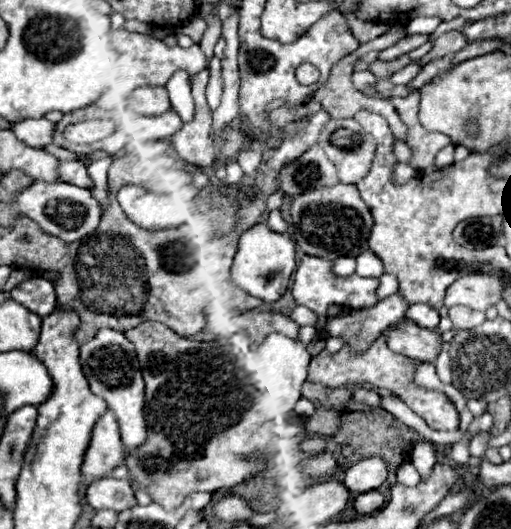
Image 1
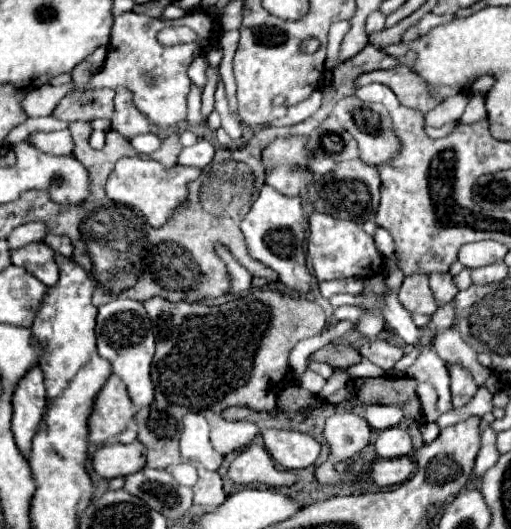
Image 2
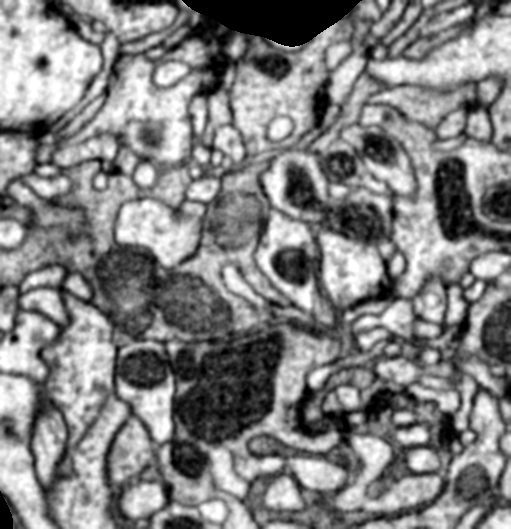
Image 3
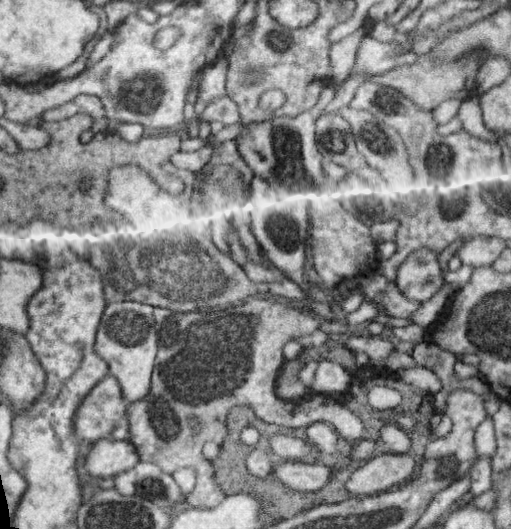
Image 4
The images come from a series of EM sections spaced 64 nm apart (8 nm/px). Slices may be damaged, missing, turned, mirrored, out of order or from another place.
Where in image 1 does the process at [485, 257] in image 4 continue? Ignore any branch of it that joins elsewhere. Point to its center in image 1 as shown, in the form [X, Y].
[478, 291]

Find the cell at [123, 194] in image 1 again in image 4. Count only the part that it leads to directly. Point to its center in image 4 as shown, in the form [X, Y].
[134, 193]

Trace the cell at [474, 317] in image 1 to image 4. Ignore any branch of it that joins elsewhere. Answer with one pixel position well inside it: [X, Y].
[505, 263]

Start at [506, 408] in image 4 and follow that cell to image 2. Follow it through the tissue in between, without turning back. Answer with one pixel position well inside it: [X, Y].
[507, 440]

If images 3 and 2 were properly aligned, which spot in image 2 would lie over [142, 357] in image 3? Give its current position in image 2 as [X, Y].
[123, 317]

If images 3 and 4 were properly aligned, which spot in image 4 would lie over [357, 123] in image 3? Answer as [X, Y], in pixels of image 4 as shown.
[350, 102]

